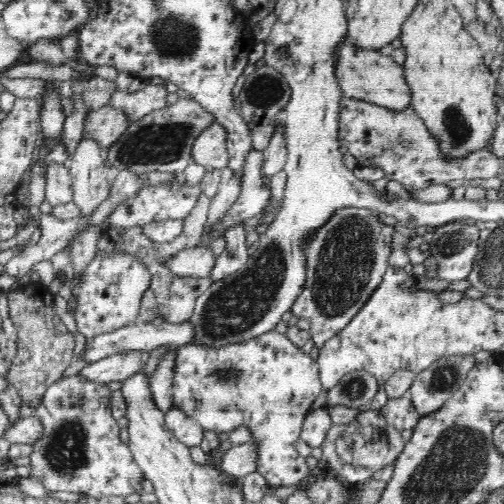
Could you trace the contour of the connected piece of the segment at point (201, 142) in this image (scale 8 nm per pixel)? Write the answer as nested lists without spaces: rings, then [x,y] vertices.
[[[213,123],[206,128],[192,146],[192,160],[202,166],[214,169],[228,167],[227,131],[224,126]]]

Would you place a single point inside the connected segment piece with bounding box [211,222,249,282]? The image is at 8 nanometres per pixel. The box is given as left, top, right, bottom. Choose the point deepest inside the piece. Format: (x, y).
(235, 256)

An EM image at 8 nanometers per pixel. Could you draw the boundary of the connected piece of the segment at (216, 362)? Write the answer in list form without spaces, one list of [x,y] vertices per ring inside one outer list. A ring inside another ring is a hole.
[[[277,331],[266,332],[258,338],[222,348],[202,346],[192,341],[176,347],[173,406],[198,421],[203,430],[230,433],[242,426],[249,428],[251,441],[255,442],[257,448],[257,472],[264,476],[269,487],[298,485],[308,479],[310,470],[305,458],[296,450],[295,443],[301,440],[302,424],[312,402],[324,390],[319,372],[317,360],[306,354],[302,347],[296,346],[285,334]]]

